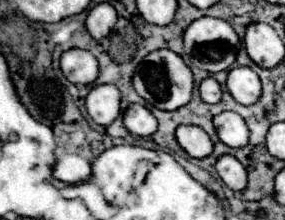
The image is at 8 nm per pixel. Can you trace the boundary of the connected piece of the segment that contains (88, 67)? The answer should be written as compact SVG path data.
M69 49L61 57L61 69L71 83L93 83L99 75L99 63L85 49Z

